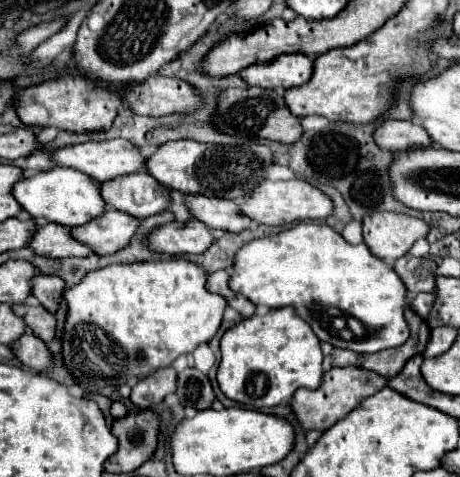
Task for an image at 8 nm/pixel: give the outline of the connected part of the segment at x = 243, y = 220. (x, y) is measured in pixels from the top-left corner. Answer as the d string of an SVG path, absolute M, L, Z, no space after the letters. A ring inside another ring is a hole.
M186 194L184 204L188 212L210 228L220 228L228 232L242 232L250 228L250 218L246 218L236 202L224 198L208 198L202 194Z

